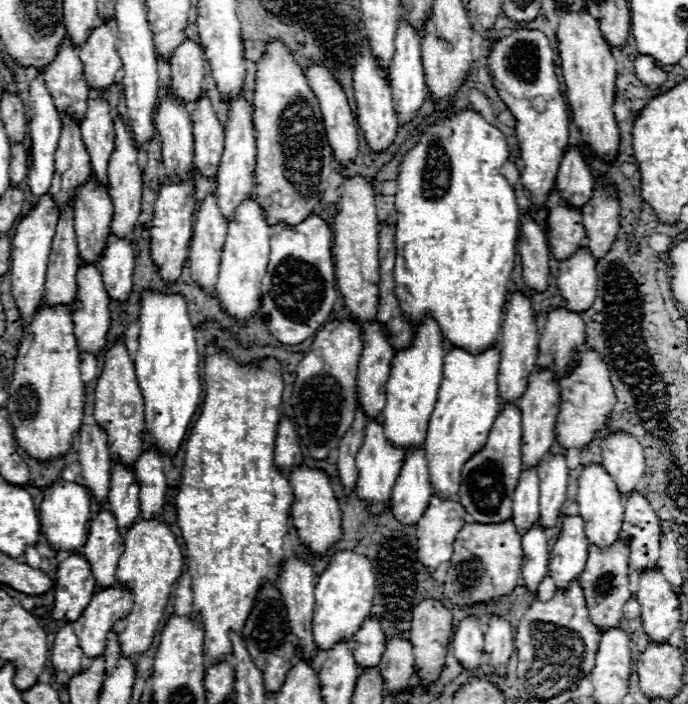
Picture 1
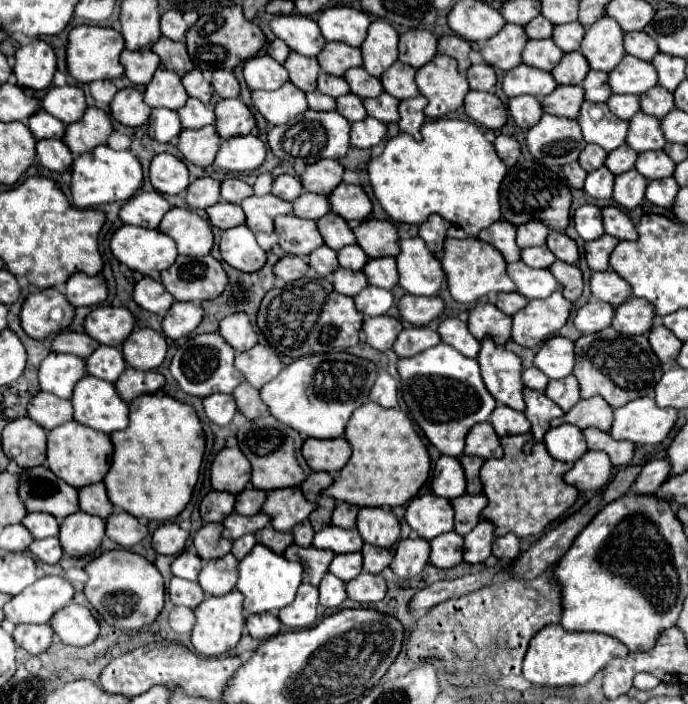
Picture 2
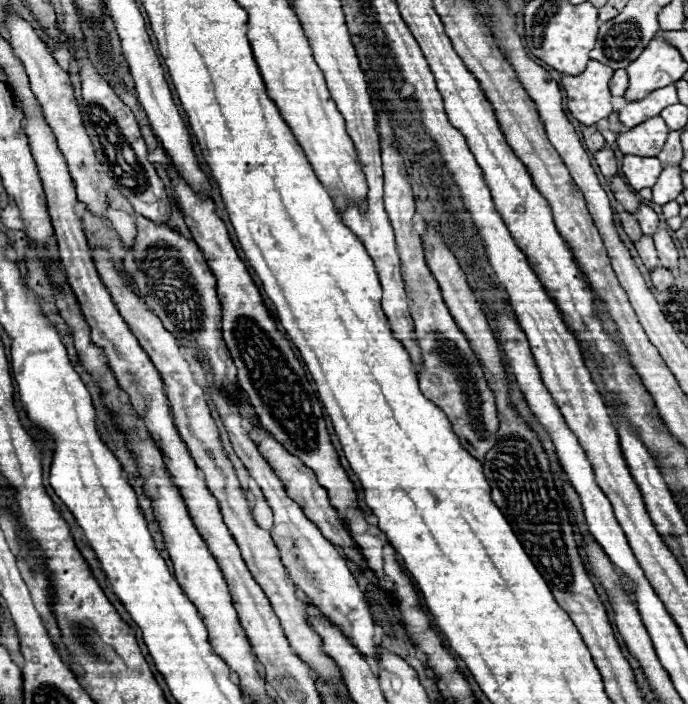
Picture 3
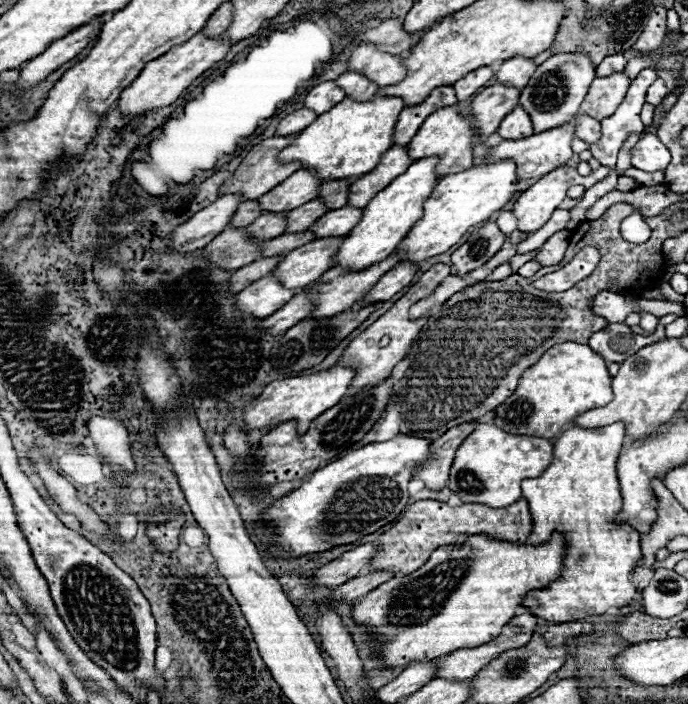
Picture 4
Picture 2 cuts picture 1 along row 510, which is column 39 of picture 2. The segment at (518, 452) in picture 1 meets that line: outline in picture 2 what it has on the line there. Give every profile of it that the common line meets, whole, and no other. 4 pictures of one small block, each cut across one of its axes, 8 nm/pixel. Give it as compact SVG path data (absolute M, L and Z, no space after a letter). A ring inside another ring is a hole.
M36 466L20 476L20 498L28 512L46 512L60 522L78 510L78 490L48 468Z

